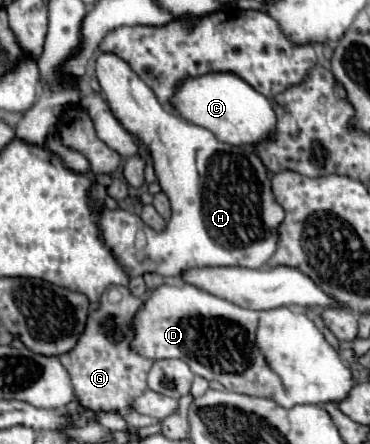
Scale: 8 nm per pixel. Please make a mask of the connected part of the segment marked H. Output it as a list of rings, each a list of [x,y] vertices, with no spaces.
[[[112,53],[96,59],[96,77],[114,117],[150,155],[158,183],[172,205],[172,217],[162,233],[154,233],[138,215],[124,209],[100,211],[100,235],[126,275],[136,277],[150,271],[176,277],[190,267],[264,267],[278,249],[284,209],[272,193],[262,159],[252,151],[218,141],[208,129],[160,105],[152,89]]]

